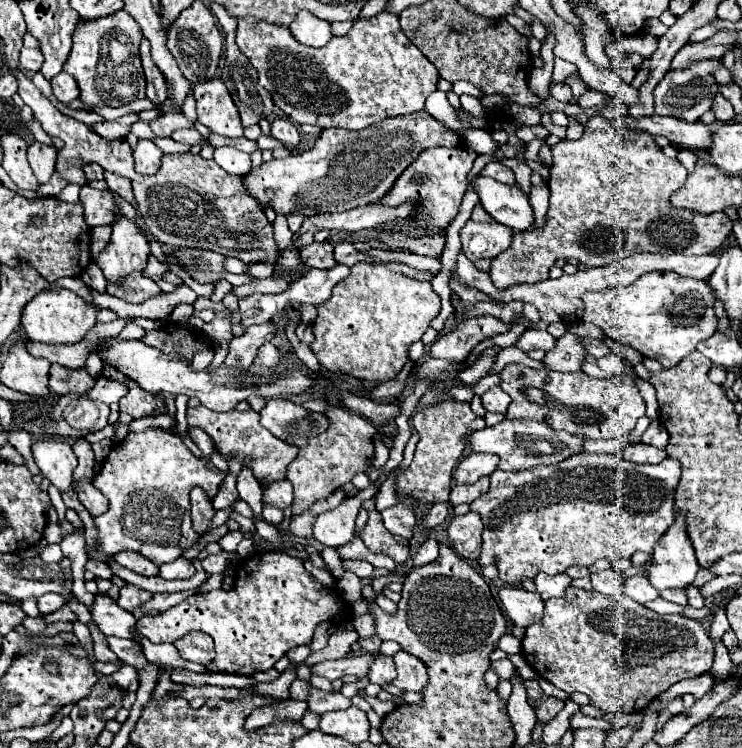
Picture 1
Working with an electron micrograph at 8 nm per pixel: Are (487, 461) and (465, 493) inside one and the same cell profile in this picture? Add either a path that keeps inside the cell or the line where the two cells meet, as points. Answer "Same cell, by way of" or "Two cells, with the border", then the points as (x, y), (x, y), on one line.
Two cells, with the border (453, 484), (471, 485), (475, 484), (475, 482), (477, 482), (477, 480), (479, 480), (479, 478), (482, 478), (483, 476), (490, 477)

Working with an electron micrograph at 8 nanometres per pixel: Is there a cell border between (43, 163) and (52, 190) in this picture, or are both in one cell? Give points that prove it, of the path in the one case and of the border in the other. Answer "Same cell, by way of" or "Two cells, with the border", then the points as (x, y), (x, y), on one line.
Two cells, with the border (40, 185), (45, 185), (47, 182), (49, 182), (49, 180), (53, 177), (53, 174), (56, 171)

